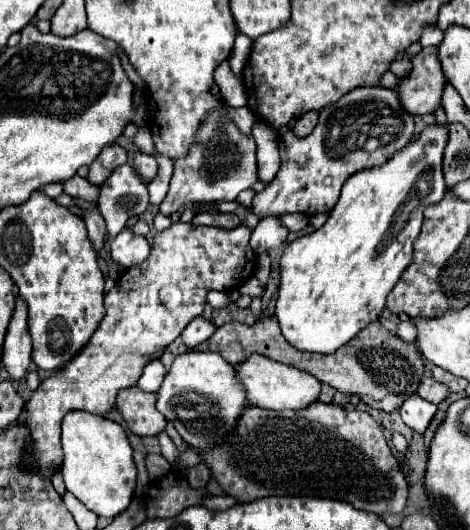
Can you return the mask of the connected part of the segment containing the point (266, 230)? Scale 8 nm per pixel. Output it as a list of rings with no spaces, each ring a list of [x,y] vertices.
[[[265,218],[263,222],[257,224],[257,228],[251,234],[251,248],[257,254],[269,252],[273,248],[279,248],[285,244],[287,240],[287,228],[283,228],[279,222],[275,222],[275,218]]]

